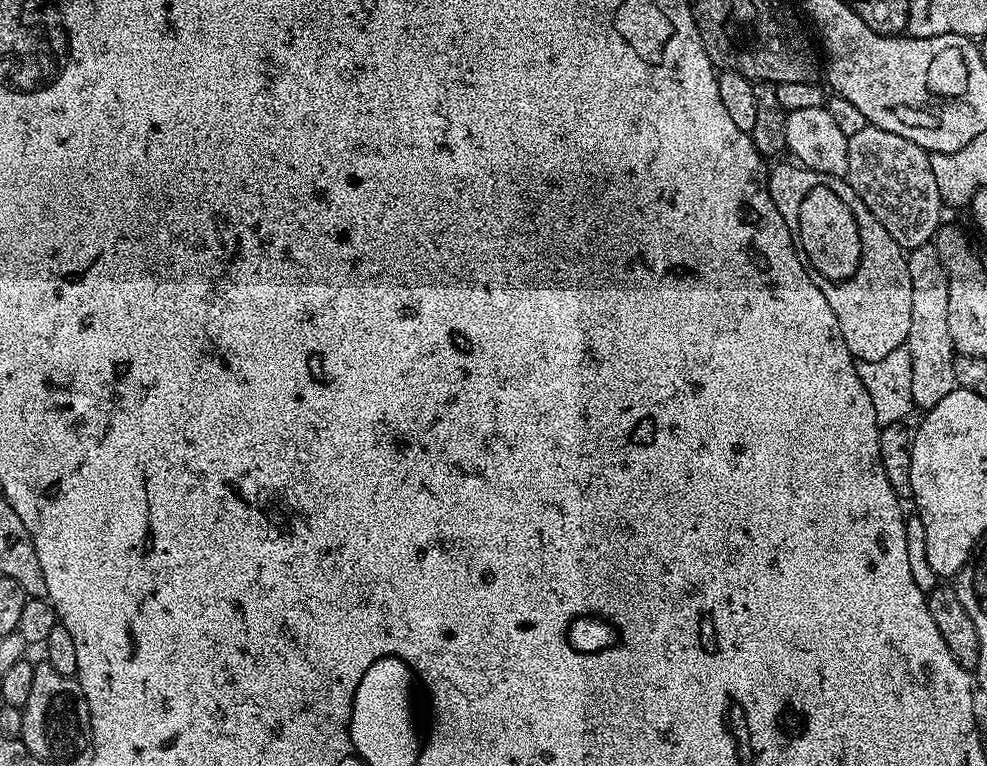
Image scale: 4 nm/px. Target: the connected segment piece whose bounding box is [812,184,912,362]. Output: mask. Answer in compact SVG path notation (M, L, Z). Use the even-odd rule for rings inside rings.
M849 184L840 196L850 196L848 204L854 204L850 216L858 218L858 226L862 228L864 240L864 258L854 264L854 268L840 276L834 282L812 280L822 294L826 294L826 302L830 302L830 310L834 310L834 318L838 318L838 330L842 330L842 338L856 360L878 362L878 358L886 358L893 350L905 347L910 334L910 290L912 279L908 269L908 258L905 249L870 214L870 210L858 198L858 194Z

